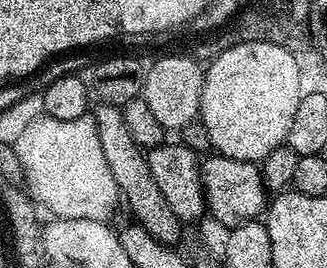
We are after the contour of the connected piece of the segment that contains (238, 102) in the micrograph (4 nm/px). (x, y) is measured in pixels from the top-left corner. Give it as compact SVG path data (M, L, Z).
M235 41L227 47L211 64L206 64L201 89L199 119L207 130L207 139L218 154L236 159L259 163L273 149L287 142L289 125L293 125L293 116L297 114L299 99L303 96L301 80L298 76L297 62L289 48L282 48L275 41Z

